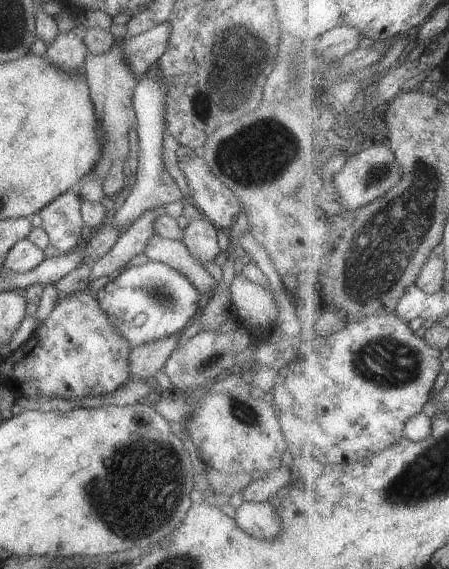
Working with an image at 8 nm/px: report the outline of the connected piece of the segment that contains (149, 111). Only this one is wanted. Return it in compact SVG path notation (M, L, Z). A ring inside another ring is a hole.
M146 71L135 80L132 90L132 108L135 114L135 131L138 138L137 169L130 193L121 206L116 207L112 224L116 228L116 236L124 234L124 230L146 210L164 207L170 202L184 201L184 197L162 164L162 136L166 131L164 124L164 86L156 78L156 74Z

